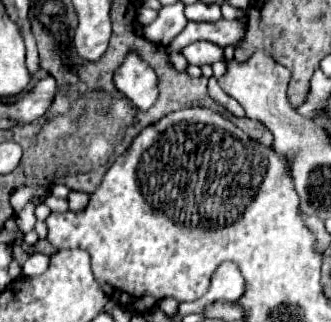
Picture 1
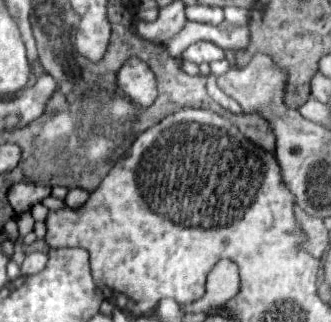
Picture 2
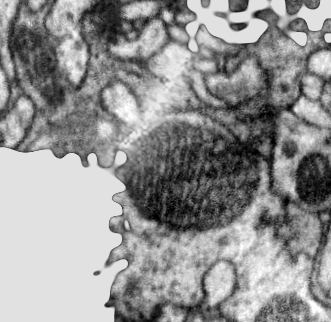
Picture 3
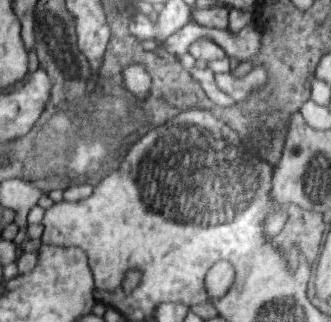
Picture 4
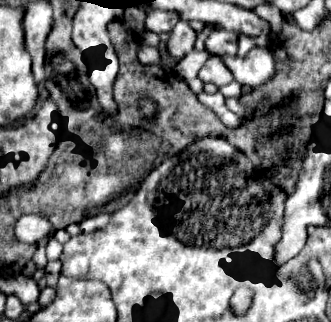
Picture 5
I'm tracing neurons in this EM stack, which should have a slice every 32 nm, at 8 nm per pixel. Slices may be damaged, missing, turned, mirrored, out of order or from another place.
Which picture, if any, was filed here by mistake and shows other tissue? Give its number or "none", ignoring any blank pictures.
none

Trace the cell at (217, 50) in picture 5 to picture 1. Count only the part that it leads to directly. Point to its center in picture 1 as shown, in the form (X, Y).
(199, 13)

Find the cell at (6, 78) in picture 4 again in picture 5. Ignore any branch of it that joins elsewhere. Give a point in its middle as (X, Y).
(4, 74)

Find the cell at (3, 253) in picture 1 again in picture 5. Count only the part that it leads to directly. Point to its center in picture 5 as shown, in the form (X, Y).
(14, 309)

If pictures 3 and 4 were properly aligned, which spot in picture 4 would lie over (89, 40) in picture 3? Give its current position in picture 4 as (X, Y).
(110, 18)

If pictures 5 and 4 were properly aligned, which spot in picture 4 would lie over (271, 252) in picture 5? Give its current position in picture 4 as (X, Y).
(251, 230)

